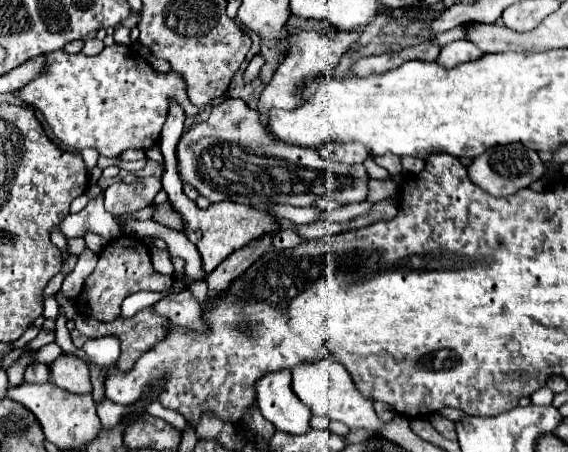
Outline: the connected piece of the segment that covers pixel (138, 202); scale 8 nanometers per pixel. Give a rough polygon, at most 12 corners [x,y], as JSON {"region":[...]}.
{"region":[[160,179],[112,183],[106,209],[120,217],[148,207]]}

